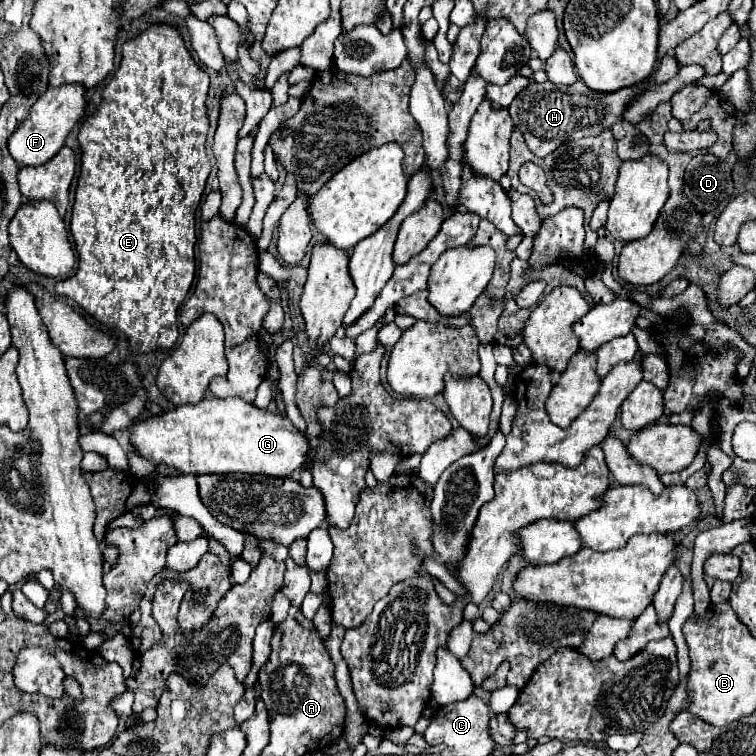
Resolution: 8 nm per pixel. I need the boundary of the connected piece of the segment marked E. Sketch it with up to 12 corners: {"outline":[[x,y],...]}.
{"outline":[[172,24],[82,122],[78,272],[134,352],[196,276],[210,78]]}

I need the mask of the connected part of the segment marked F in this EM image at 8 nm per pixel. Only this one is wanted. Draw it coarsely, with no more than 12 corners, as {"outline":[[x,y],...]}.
{"outline":[[80,84],[48,88],[8,138],[20,166],[46,164],[82,118]]}

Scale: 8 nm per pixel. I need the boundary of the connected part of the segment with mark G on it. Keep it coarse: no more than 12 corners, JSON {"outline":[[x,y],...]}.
{"outline":[[204,398],[130,428],[182,474],[290,478],[314,446],[284,414]]}

